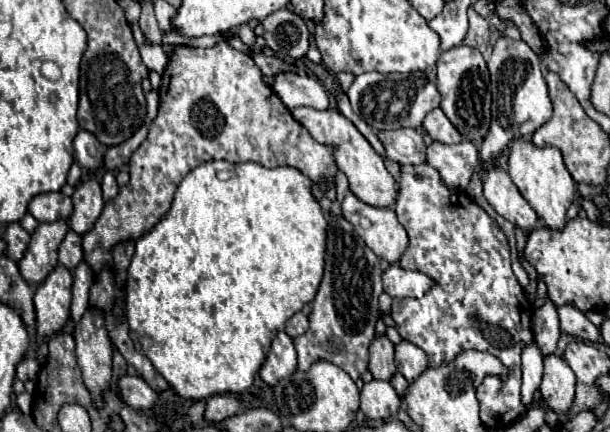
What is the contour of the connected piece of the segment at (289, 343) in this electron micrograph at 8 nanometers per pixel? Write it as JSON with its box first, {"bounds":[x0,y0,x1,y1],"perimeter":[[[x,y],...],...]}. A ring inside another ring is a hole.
{"bounds":[259,331,297,385],"perimeter":[[[279,331],[275,335],[271,343],[271,353],[275,355],[275,359],[265,359],[259,369],[259,375],[267,385],[279,383],[297,369],[297,353],[293,347],[293,339],[285,331]]]}

